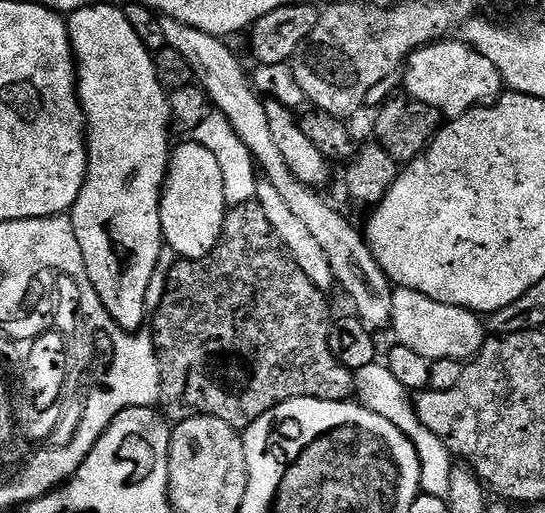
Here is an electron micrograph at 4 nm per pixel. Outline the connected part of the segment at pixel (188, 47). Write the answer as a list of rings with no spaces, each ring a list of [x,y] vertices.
[[[162,18],[163,34],[167,37],[167,47],[175,49],[187,65],[191,65],[193,78],[199,87],[206,92],[212,106],[222,115],[226,115],[231,125],[257,164],[264,182],[275,185],[275,190],[283,197],[283,202],[295,212],[307,229],[318,239],[323,253],[327,253],[327,261],[333,270],[333,278],[338,288],[349,294],[353,302],[356,318],[366,327],[378,329],[388,328],[393,321],[391,305],[393,304],[394,284],[383,273],[379,261],[375,261],[373,251],[365,241],[364,234],[357,231],[309,184],[299,181],[295,173],[291,173],[291,165],[287,165],[283,152],[271,133],[271,125],[267,122],[266,100],[262,98],[250,83],[250,72],[237,60],[237,55],[228,47],[226,40],[219,35],[203,33],[203,29],[191,29],[191,25],[183,25],[183,21]]]

